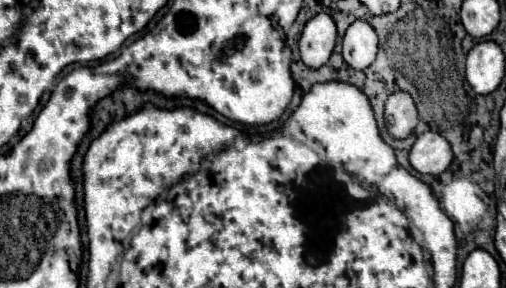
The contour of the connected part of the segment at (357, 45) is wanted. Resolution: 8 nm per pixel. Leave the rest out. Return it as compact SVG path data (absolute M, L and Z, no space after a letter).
M356 20L344 34L342 40L344 60L354 70L368 68L378 52L378 34L366 20Z

